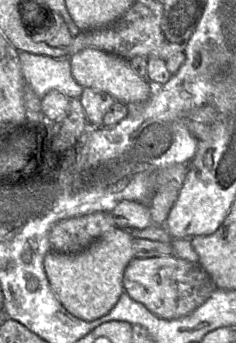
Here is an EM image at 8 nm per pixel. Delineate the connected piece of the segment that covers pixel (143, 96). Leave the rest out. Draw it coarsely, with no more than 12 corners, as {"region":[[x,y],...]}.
{"region":[[87,48],[69,57],[84,88],[124,104],[147,102],[154,85],[129,61]]}

